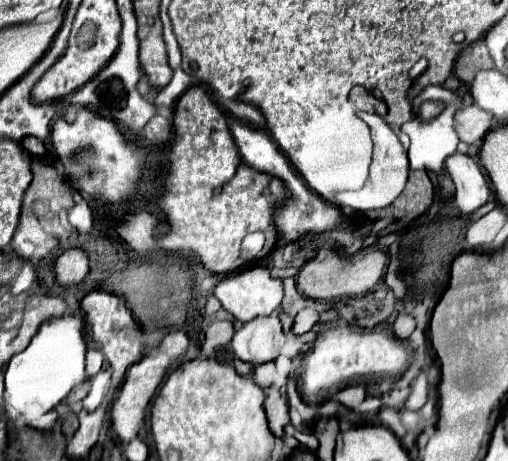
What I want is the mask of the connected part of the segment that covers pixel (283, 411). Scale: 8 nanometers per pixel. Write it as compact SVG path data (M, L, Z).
M268 387L266 389L266 401L264 401L264 409L266 409L266 419L268 419L268 427L274 433L274 437L284 439L284 427L288 423L288 399L286 393L280 391L278 387Z

